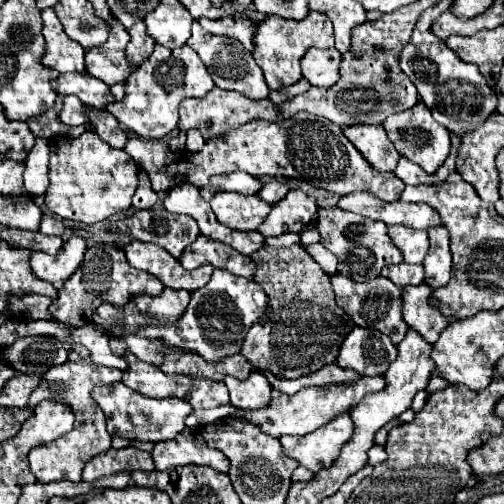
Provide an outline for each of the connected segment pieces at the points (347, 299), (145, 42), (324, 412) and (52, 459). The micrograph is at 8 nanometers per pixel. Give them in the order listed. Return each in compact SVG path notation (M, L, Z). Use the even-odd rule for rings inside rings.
M341 273L331 275L331 285L333 285L333 293L335 293L335 301L337 305L351 317L351 321L357 327L365 327L365 329L377 329L385 335L389 335L389 339L393 341L393 345L399 345L407 333L407 325L401 319L401 289L387 281L385 277L377 277L373 281L367 283L355 283L347 277L343 277Z
M143 21L135 23L129 29L129 33L131 33L131 41L127 45L127 55L131 57L133 63L139 65L141 61L145 61L151 55L153 47L155 47L155 41L145 33L145 23Z
M363 377L355 383L343 383L343 385L327 385L327 387L307 387L297 391L295 395L285 395L273 389L271 393L271 403L265 409L259 411L243 411L237 415L237 419L247 421L251 425L257 425L263 433L279 439L281 435L299 435L303 437L305 433L311 433L319 429L321 425L327 425L333 417L339 413L349 413L351 407L355 407L367 393L379 391L385 387L383 377Z
M77 359L77 361L65 361L63 365L51 367L39 381L39 385L35 387L35 393L31 393L29 397L29 409L33 409L37 403L41 403L43 399L55 399L61 401L63 405L73 409L75 415L75 427L65 435L59 437L51 443L45 443L41 447L31 449L29 453L29 463L31 463L31 473L41 481L41 483L53 483L53 481L73 481L77 483L81 479L81 471L83 465L87 461L91 461L93 457L97 457L99 453L105 453L107 449L111 449L111 435L105 429L105 417L103 411L99 409L99 405L95 405L95 401L91 399L91 389L95 385L103 385L103 383L115 383L121 381L121 371L119 369L111 369L105 365L97 365L91 359Z

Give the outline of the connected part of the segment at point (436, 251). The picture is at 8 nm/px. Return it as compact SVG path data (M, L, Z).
M445 227L429 229L429 253L423 259L425 269L425 283L431 289L447 285L451 277L451 251L449 251L449 233Z

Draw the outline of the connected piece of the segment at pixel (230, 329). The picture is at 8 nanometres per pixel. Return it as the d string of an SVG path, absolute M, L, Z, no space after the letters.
M215 269L211 281L203 285L203 289L191 293L191 303L187 305L181 321L175 321L175 325L165 327L145 325L143 329L137 329L133 333L113 331L109 333L109 347L111 353L117 357L123 357L123 353L129 351L135 353L135 357L139 357L141 361L147 361L155 367L163 365L167 349L181 349L181 353L197 353L205 361L221 361L241 351L247 329L251 329L251 325L263 317L267 301L269 299L259 283L231 275L223 269Z

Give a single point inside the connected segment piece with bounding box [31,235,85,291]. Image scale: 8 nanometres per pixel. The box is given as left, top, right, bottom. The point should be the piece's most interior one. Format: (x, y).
(54, 268)

